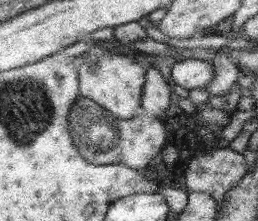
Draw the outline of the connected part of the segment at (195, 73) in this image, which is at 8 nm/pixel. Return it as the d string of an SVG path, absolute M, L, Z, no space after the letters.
M195 58L177 61L172 70L168 71L171 81L189 91L210 84L214 80L214 65Z

